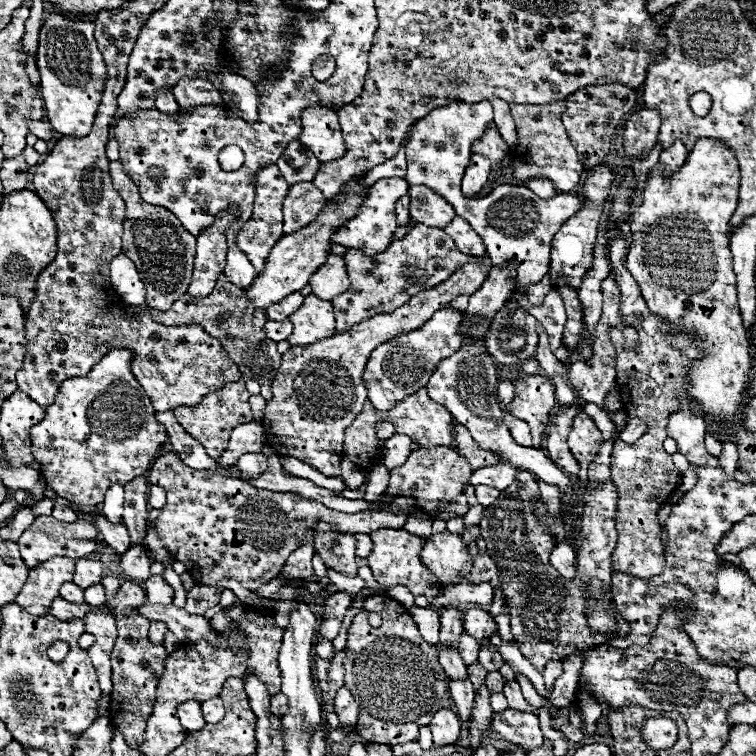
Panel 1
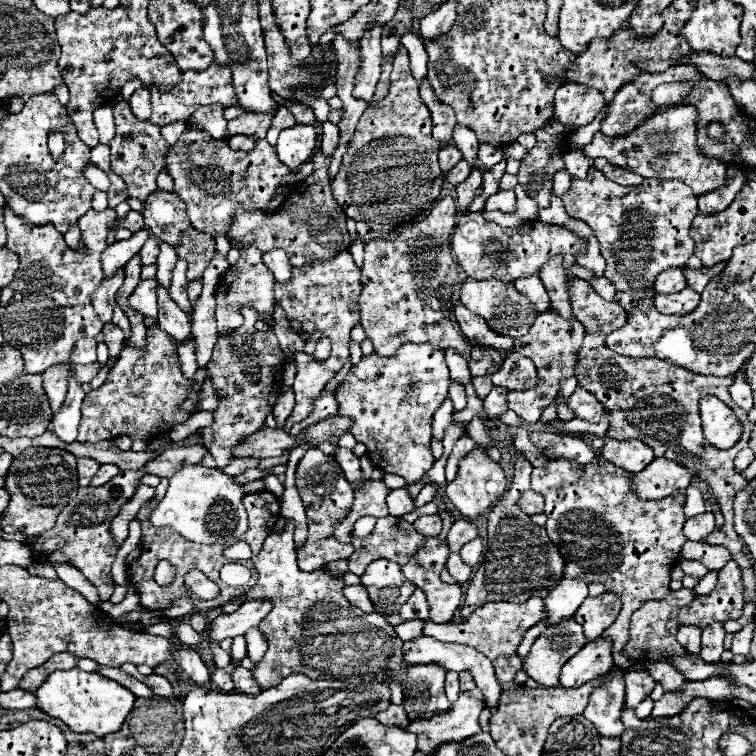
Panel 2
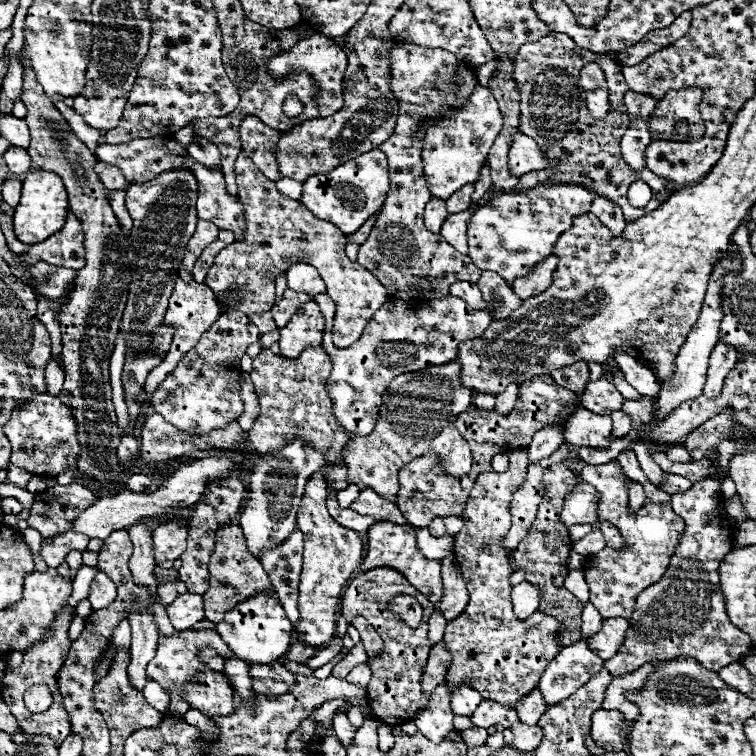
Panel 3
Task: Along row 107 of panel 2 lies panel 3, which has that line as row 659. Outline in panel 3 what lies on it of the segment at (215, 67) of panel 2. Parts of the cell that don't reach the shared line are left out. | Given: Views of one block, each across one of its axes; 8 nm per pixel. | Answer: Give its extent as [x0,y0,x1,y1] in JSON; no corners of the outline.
[148,630,232,698]

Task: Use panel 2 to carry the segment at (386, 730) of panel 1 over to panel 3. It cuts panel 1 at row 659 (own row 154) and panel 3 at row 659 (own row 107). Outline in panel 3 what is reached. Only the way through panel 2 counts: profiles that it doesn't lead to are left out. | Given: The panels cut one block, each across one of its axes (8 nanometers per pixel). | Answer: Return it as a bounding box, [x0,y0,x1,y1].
[342,566,434,724]

